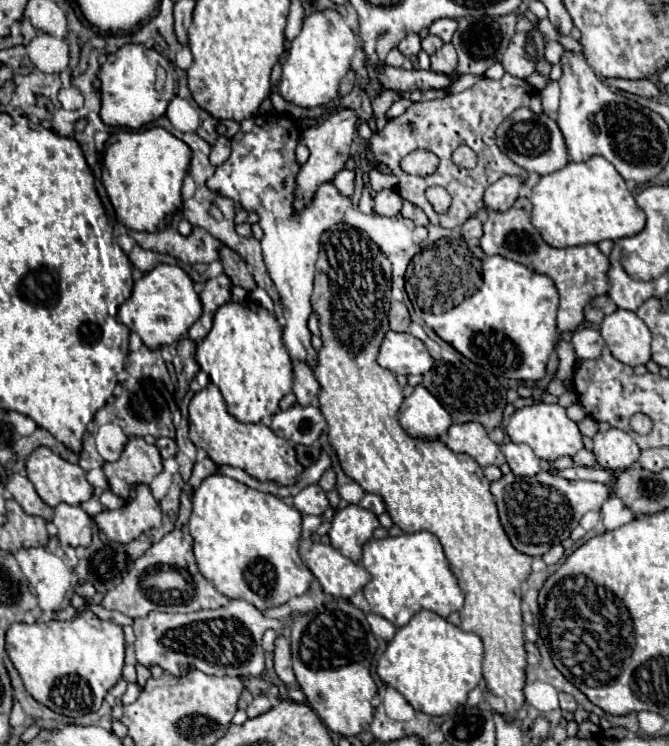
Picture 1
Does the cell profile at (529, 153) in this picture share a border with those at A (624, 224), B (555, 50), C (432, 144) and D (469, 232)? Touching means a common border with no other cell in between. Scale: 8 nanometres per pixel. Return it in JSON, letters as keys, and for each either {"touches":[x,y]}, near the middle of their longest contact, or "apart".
{"A":{"touches":[555,170]},"B":"apart","C":{"touches":[502,149]},"D":"apart"}

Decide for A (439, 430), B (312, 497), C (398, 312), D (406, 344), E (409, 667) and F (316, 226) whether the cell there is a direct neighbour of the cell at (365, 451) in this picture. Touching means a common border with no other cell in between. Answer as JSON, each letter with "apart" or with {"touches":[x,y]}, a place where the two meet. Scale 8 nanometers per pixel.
{"A":{"touches":[407,432]},"B":"apart","C":{"touches":[388,313]},"D":{"touches":[378,355]},"E":{"touches":[482,646]},"F":{"touches":[316,261]}}

